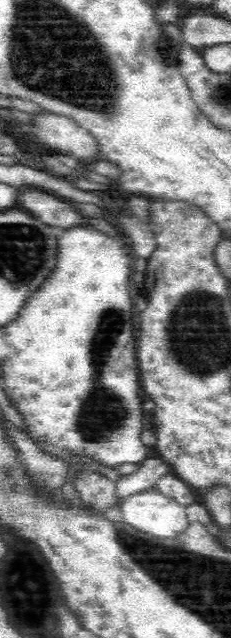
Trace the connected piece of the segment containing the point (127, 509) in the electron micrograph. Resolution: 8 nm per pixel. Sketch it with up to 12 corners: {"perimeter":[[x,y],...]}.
{"perimeter":[[156,488],[122,500],[124,522],[160,538],[180,534],[185,508]]}

